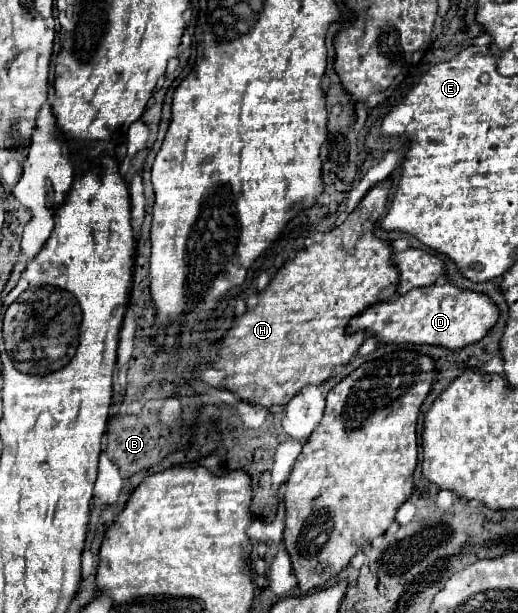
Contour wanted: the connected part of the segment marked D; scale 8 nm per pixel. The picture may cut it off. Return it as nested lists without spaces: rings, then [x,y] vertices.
[[[447,282],[413,288],[393,300],[373,304],[349,322],[347,332],[369,330],[385,344],[439,344],[455,350],[479,342],[497,324],[497,320],[499,308],[487,294]]]

